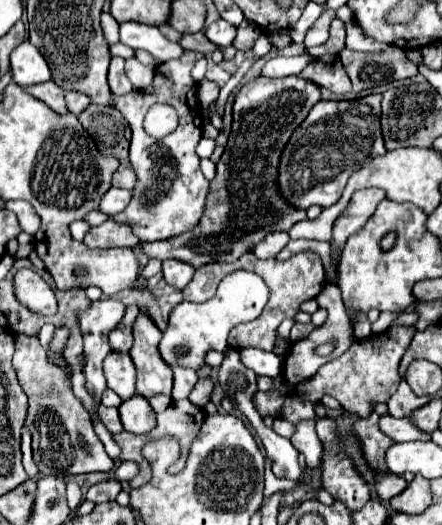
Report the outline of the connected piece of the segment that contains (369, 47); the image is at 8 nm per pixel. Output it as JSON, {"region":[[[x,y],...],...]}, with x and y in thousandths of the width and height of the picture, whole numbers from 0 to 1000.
{"region":[[[801,38],[781,46],[783,53],[783,90],[803,97],[867,99],[873,97],[873,82],[839,78],[839,72],[824,70],[819,57]]]}

